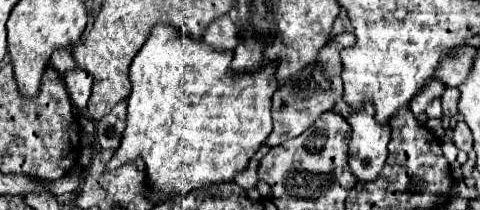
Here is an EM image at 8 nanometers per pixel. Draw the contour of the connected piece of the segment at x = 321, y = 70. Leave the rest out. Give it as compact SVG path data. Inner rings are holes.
M340 33L328 41L328 45L320 51L316 63L308 65L306 69L298 71L286 85L284 89L278 89L274 93L274 103L272 103L272 119L274 119L274 129L270 137L266 139L266 145L274 147L284 143L286 139L298 137L304 133L324 111L330 111L342 95L342 61L340 61L340 51L346 47L354 45L354 35L352 33Z

